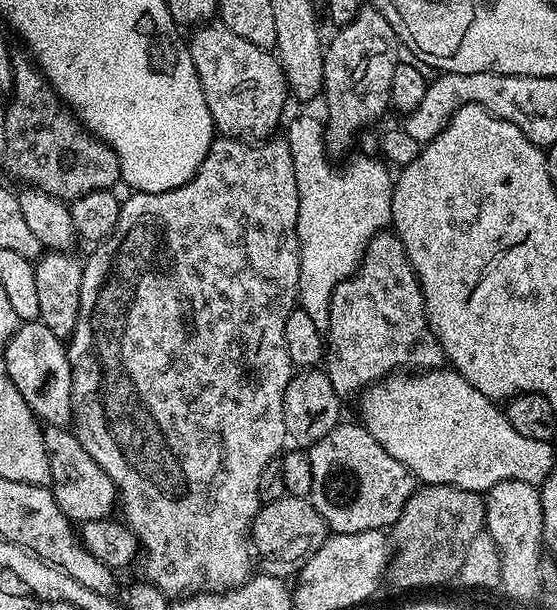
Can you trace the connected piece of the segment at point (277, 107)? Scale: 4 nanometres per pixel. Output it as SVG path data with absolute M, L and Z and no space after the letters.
M207 22L191 32L194 33L188 36L188 47L215 129L222 136L251 142L273 137L288 101L286 76L277 55L252 46L252 42L240 38L240 34L232 34L221 22Z

